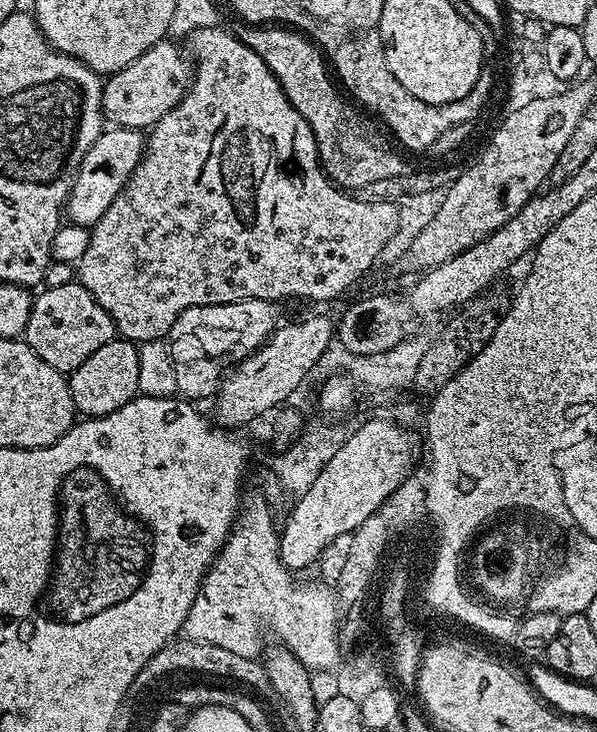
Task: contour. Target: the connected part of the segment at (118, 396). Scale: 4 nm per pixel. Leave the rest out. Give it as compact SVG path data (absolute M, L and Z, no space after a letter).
M117 338L106 342L82 362L68 376L70 394L74 398L74 406L81 417L91 418L114 414L126 402L135 400L139 393L139 347L133 341Z

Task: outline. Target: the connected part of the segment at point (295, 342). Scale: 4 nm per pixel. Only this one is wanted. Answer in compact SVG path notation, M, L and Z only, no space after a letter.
M312 316L297 324L281 323L257 352L239 361L225 375L220 391L214 397L215 419L223 427L236 430L239 424L252 424L291 401L288 399L299 390L300 383L315 370L316 363L334 344L337 332L337 321L328 316Z

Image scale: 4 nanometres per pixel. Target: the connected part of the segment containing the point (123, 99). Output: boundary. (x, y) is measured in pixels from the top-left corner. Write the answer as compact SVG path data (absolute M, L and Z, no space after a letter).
M168 43L155 44L150 50L146 50L146 54L142 54L137 60L130 62L130 66L111 73L103 81L102 110L104 111L105 121L109 125L137 130L151 129L152 125L157 124L167 112L174 110L176 103L183 98L184 93L188 91L190 83L190 60L187 55L184 57L180 53L178 45Z

